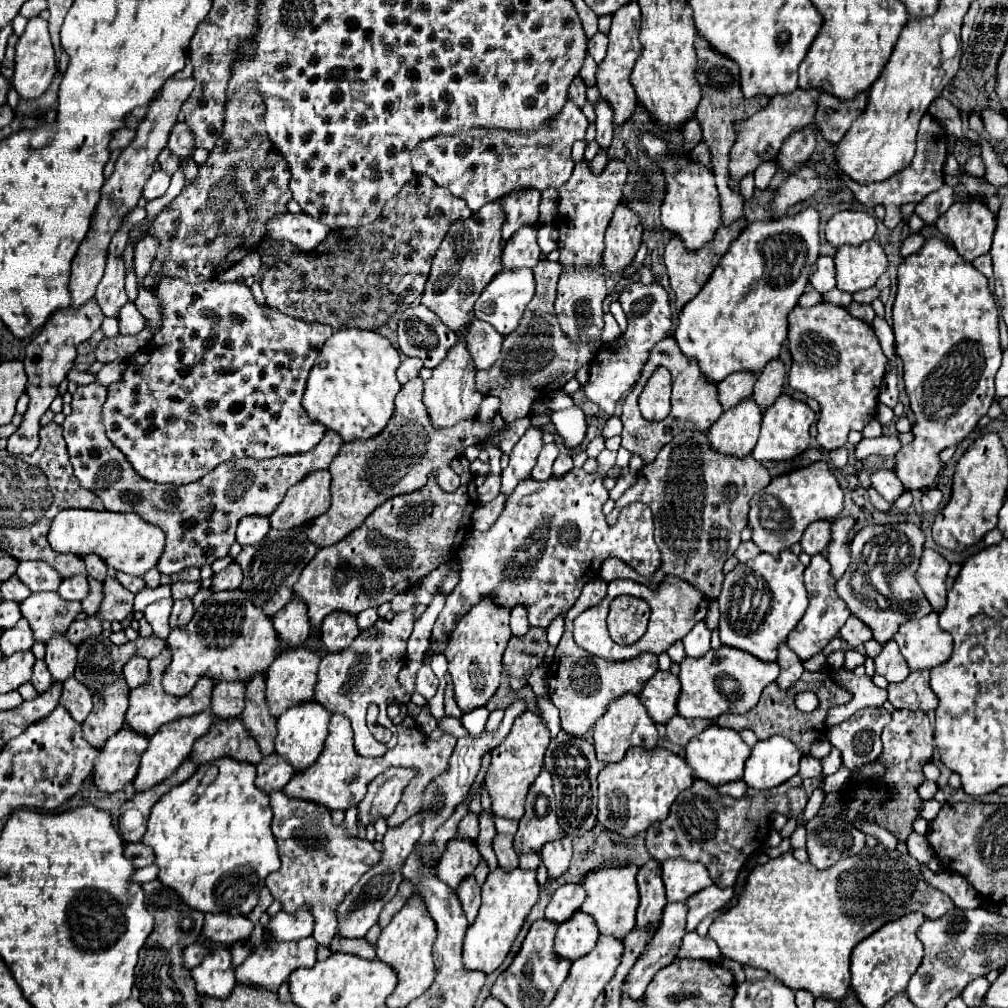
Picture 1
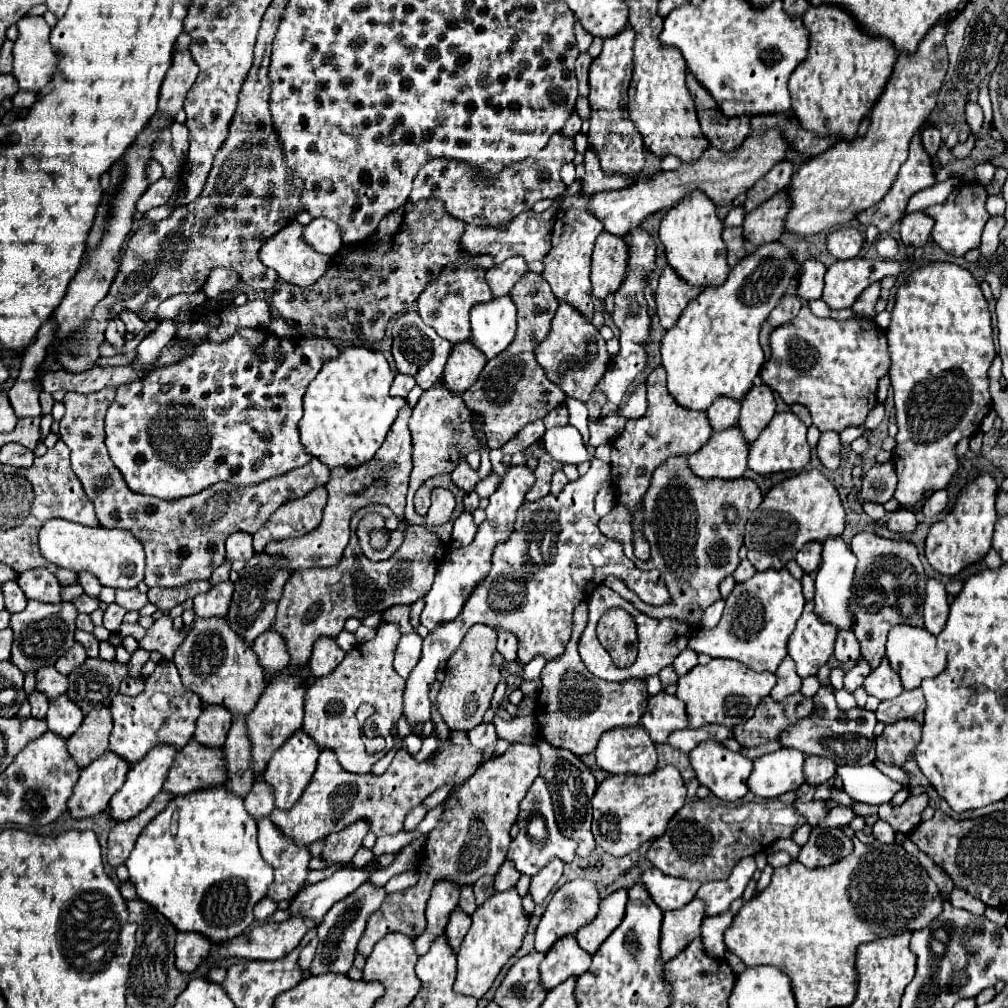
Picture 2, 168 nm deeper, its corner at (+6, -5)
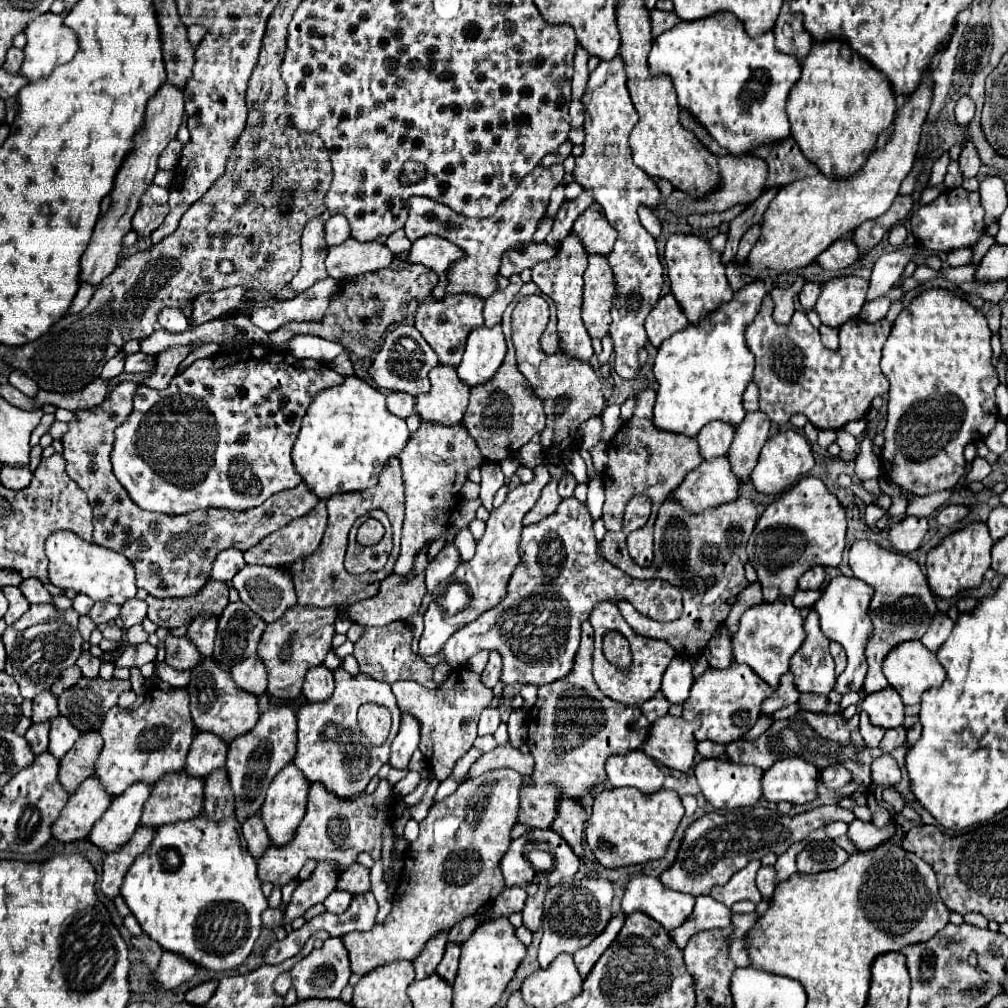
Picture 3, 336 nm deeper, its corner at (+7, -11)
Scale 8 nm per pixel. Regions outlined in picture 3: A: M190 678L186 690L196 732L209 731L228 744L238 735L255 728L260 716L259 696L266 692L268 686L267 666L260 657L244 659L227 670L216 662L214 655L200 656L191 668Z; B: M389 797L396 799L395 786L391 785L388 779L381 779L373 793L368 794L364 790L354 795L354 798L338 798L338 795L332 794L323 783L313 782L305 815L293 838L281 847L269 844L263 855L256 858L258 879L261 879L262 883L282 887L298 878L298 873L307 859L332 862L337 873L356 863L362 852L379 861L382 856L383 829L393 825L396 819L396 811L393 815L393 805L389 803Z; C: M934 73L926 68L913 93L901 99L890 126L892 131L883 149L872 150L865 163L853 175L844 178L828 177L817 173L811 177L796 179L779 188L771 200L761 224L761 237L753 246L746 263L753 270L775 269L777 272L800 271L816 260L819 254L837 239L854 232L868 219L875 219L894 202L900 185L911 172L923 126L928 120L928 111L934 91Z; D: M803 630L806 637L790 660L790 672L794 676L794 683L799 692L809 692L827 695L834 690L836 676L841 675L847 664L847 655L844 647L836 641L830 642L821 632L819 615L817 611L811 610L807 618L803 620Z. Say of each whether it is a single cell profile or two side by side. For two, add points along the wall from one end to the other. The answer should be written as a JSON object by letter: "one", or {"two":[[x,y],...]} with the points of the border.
{"A":{"two":[[230,670],[231,679],[237,686],[258,696]]},"B":"one","C":"one","D":{"two":[[830,642],[829,652],[836,675]]}}

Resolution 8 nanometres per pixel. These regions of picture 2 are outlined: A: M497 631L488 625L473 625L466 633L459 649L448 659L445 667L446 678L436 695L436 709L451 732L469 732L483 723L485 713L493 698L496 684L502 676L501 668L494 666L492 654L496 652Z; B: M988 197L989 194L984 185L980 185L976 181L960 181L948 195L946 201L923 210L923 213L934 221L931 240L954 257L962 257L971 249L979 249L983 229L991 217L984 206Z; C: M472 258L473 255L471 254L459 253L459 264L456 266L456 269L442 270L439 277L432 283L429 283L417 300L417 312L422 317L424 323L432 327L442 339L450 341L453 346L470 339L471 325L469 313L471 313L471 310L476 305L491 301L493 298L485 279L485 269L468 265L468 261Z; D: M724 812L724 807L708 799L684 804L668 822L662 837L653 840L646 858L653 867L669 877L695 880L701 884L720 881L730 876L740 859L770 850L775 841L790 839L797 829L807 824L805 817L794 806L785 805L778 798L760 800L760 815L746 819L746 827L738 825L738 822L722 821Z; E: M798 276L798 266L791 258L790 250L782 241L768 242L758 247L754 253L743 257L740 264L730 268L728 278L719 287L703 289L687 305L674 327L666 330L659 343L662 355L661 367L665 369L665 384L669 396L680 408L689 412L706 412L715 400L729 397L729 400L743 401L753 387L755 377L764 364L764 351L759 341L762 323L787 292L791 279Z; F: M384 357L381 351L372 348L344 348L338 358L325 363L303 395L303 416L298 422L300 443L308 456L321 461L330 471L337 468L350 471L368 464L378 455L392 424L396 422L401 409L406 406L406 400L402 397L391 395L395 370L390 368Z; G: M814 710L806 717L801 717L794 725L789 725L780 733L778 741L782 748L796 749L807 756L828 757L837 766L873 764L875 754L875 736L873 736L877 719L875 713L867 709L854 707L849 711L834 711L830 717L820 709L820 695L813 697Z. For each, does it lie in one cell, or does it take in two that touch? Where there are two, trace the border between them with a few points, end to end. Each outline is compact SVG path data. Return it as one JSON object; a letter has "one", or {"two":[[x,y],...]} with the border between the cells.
{"A":"one","B":"one","C":"one","D":"one","E":"one","F":"one","G":"one"}

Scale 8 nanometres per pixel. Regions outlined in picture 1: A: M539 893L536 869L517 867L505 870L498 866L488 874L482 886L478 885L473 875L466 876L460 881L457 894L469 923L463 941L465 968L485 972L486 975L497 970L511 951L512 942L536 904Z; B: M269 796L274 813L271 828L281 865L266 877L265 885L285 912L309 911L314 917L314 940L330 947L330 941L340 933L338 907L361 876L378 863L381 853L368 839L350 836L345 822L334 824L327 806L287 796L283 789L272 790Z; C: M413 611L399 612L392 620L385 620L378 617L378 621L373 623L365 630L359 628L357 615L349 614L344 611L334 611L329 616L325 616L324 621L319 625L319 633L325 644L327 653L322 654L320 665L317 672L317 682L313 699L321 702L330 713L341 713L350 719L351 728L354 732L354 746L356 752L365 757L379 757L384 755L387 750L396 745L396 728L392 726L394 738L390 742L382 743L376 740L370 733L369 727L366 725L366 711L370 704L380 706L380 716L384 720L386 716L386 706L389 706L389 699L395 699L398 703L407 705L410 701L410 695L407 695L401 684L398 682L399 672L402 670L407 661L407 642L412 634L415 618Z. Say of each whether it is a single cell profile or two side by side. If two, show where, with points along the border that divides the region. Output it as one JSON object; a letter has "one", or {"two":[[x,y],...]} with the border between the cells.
{"A":{"two":[[481,886],[480,904],[475,917],[469,924]]},"B":"one","C":{"two":[[361,630],[346,647],[335,651],[327,651]]}}

